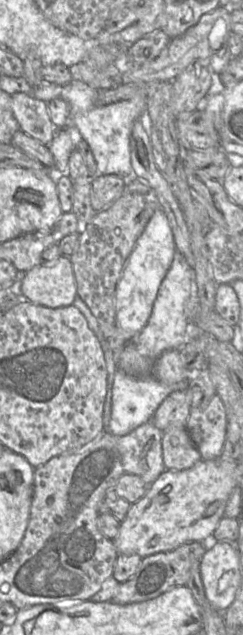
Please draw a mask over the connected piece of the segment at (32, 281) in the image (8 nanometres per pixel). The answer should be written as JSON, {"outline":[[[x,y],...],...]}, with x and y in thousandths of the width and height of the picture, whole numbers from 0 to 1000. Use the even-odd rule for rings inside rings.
{"outline":[[[247,402],[210,417],[136,420],[86,443],[74,463],[198,485],[296,480],[317,468],[317,449],[288,405]]]}

